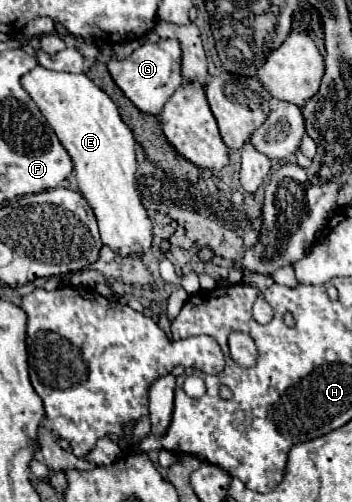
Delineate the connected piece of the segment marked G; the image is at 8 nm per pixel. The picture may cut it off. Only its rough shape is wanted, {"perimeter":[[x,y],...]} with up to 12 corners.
{"perimeter":[[177,40],[141,44],[109,74],[145,114],[159,116],[183,84]]}

